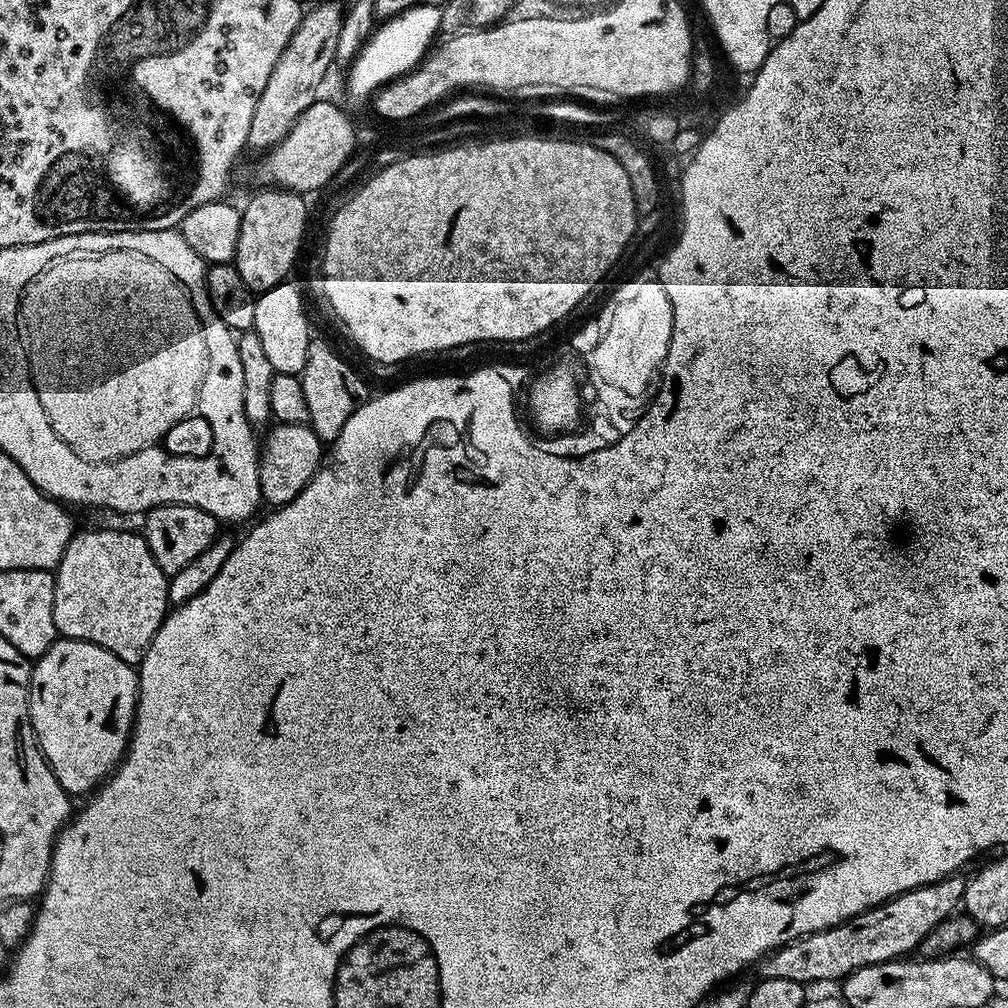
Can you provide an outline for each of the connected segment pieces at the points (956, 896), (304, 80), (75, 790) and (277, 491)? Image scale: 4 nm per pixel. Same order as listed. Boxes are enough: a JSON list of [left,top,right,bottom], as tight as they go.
[[755,874,965,986],[248,4,345,150],[28,638,140,797],[260,424,322,509]]

